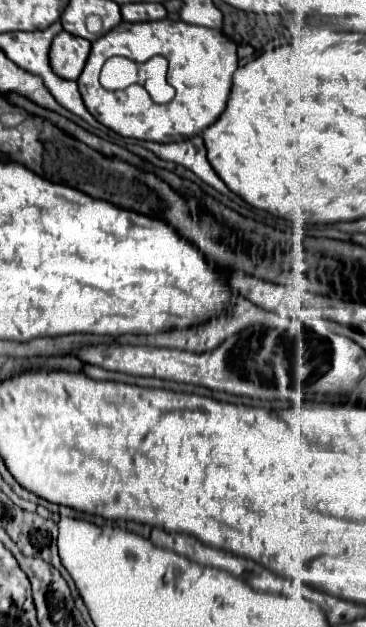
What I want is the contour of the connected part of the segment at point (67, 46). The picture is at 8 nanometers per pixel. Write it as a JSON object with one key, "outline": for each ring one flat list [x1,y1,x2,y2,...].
{"outline":[[60,32,50,46,50,66,54,74,64,80,78,80,86,58,90,54,90,42,72,36,68,32]]}

